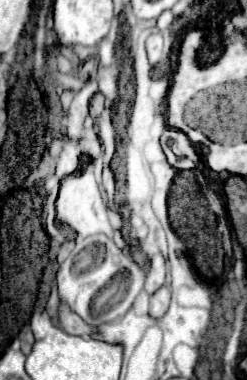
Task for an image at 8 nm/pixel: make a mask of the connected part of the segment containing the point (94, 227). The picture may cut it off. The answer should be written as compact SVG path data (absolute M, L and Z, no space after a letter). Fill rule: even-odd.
M79 170L63 178L57 198L57 220L69 224L79 236L113 234L97 180L91 172Z

